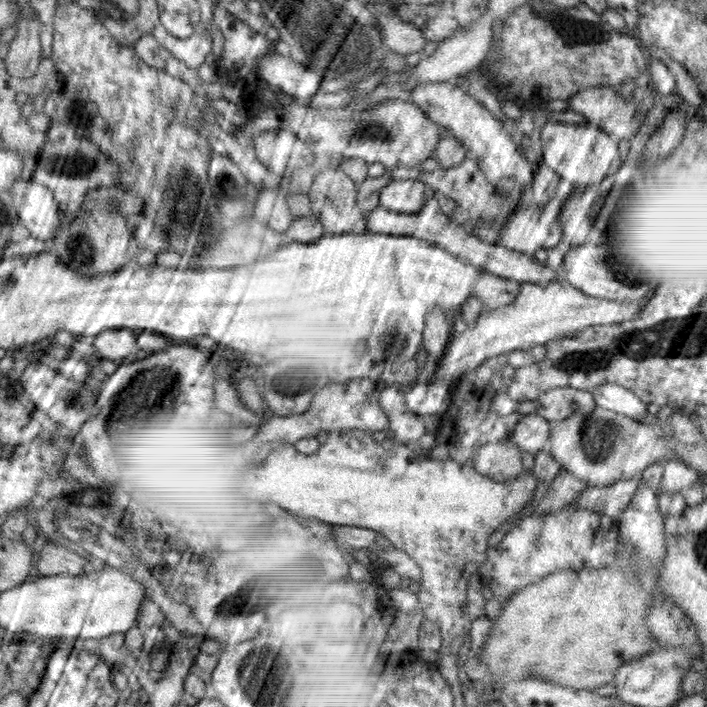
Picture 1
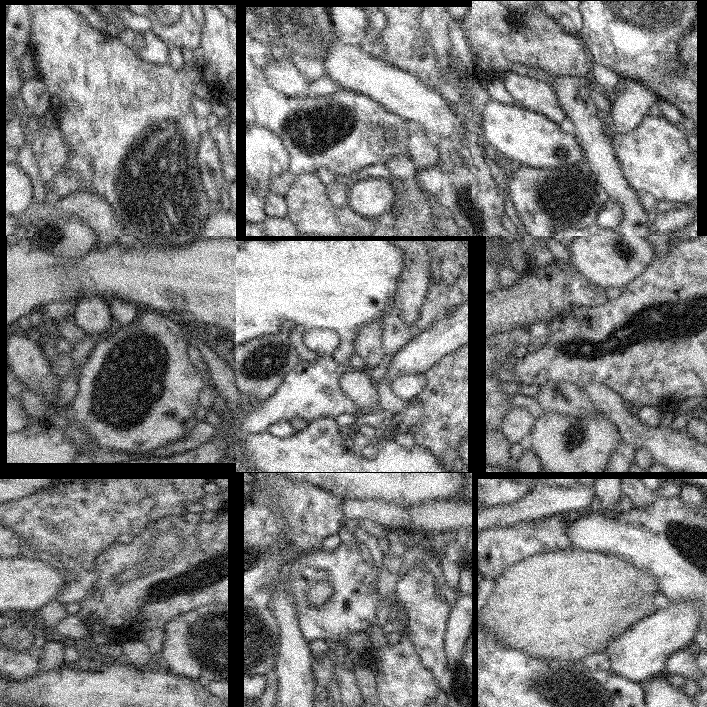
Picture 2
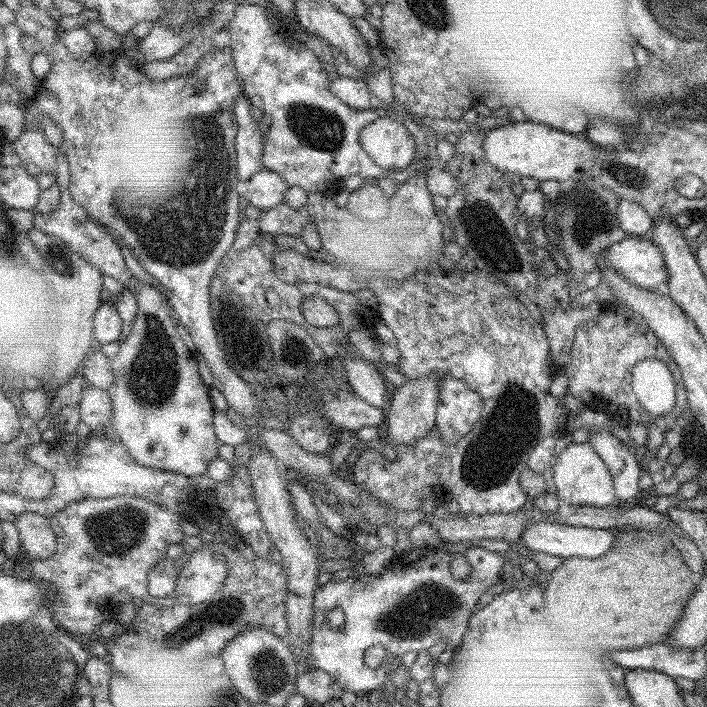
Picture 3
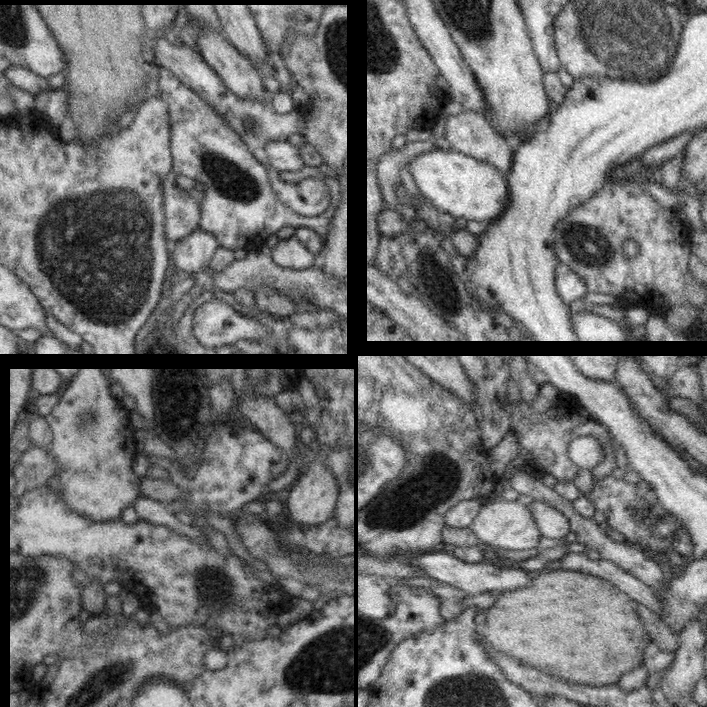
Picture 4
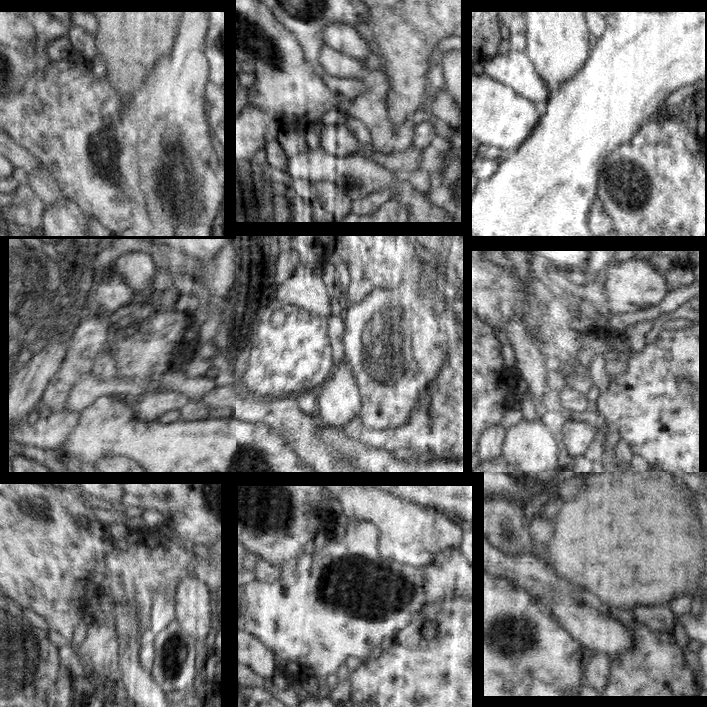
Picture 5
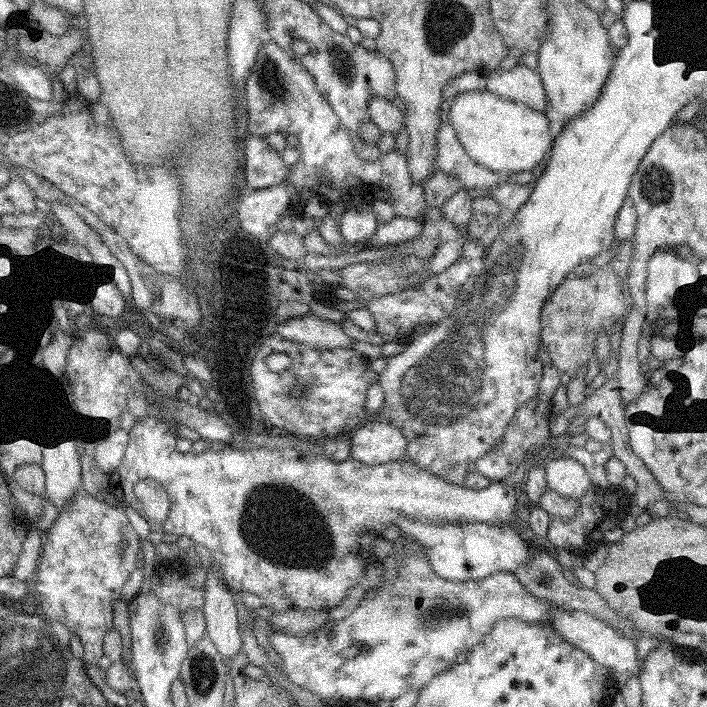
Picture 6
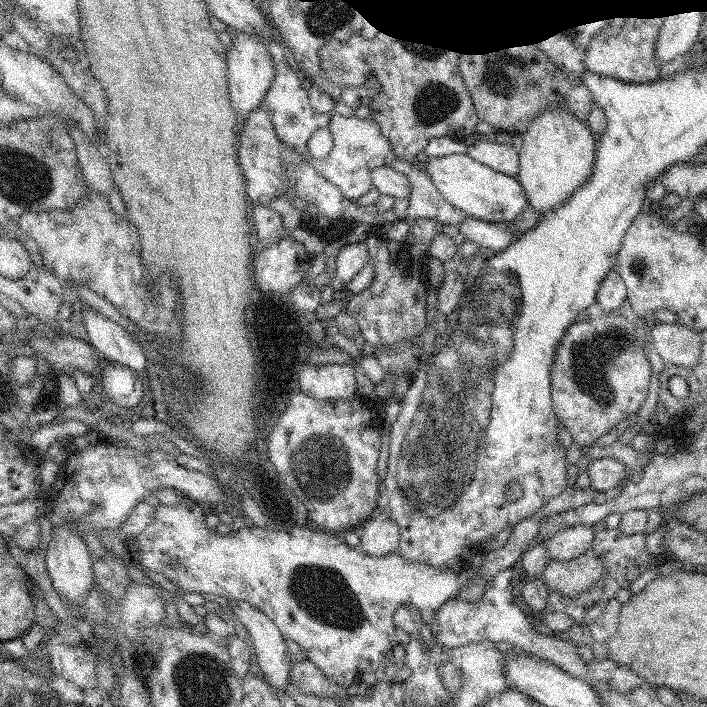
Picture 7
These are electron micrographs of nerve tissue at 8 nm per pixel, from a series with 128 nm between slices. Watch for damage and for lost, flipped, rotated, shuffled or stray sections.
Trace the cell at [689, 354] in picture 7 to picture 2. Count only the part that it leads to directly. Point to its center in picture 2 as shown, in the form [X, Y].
[610, 259]

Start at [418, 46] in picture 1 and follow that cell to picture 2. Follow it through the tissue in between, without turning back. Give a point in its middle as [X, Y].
[351, 20]

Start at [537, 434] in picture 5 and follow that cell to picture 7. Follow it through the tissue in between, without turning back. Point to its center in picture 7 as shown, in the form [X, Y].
[567, 544]

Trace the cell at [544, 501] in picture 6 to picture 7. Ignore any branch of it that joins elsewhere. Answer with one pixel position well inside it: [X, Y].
[572, 578]

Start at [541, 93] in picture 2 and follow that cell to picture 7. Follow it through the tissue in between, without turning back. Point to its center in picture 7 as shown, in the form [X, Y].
[502, 158]

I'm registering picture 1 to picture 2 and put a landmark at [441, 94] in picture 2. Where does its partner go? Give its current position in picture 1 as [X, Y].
[478, 105]

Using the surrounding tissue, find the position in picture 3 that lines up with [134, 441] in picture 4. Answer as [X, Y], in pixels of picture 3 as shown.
[205, 383]

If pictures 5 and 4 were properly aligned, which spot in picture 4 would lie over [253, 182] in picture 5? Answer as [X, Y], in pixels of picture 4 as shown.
[190, 293]

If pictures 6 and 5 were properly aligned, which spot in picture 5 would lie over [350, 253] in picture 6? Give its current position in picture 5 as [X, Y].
[325, 168]

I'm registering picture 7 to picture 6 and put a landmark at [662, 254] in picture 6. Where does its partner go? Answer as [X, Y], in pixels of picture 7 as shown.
[660, 323]

